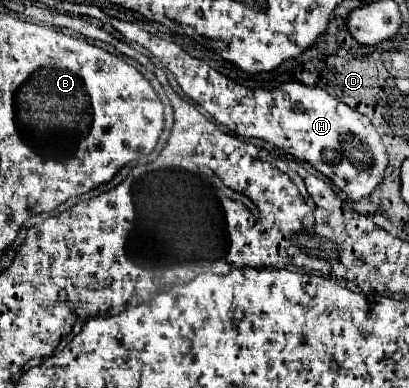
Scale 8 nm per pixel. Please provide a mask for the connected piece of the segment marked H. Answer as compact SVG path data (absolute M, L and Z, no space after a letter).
M119 26L123 36L133 36L133 42L149 50L161 64L177 78L185 96L195 100L217 124L243 138L265 140L287 154L309 162L317 172L333 180L351 202L369 198L369 194L381 184L387 170L387 152L379 132L373 128L367 116L329 96L323 88L307 88L297 82L287 82L273 92L249 90L231 82L227 76L215 72L205 62L189 56L174 41L161 40L139 26Z

